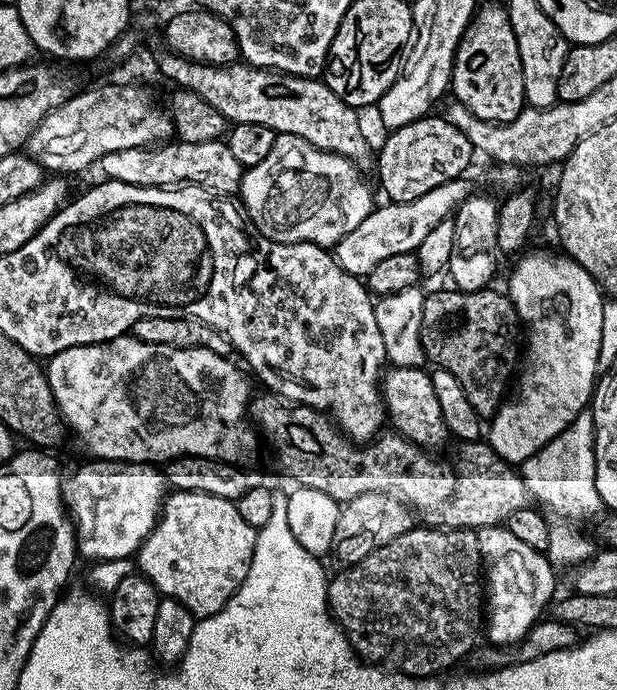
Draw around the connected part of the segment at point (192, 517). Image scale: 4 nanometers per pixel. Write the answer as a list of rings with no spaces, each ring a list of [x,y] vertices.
[[[173,491],[165,499],[154,530],[142,542],[134,560],[140,563],[139,575],[148,579],[161,597],[177,600],[197,618],[213,616],[226,606],[228,599],[242,586],[250,570],[256,533],[257,529],[252,528],[250,522],[245,522],[242,514],[238,514],[233,501],[214,498],[214,494]]]

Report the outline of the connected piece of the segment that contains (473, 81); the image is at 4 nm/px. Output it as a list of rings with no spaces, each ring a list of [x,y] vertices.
[[[488,4],[477,7],[472,23],[456,48],[452,63],[450,92],[455,103],[466,106],[470,114],[491,124],[505,124],[524,111],[524,79],[522,58],[518,54],[518,38],[510,26],[507,7]]]

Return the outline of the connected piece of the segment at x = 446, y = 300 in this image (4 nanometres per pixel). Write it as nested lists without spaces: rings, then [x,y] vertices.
[[[489,286],[479,292],[431,292],[424,298],[422,306],[422,346],[429,365],[446,370],[458,378],[458,386],[466,393],[470,406],[481,418],[491,418],[506,399],[506,393],[514,380],[518,368],[518,344],[516,339],[522,336],[522,321],[516,315],[516,307],[503,291],[495,292],[495,287]]]

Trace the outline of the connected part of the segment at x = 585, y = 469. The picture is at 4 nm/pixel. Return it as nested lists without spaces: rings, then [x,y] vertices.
[[[591,411],[580,412],[578,418],[574,418],[566,430],[562,430],[562,434],[519,465],[518,471],[524,478],[529,497],[537,505],[543,506],[549,513],[557,512],[564,520],[588,520],[598,510],[601,511],[594,462],[595,433]]]

